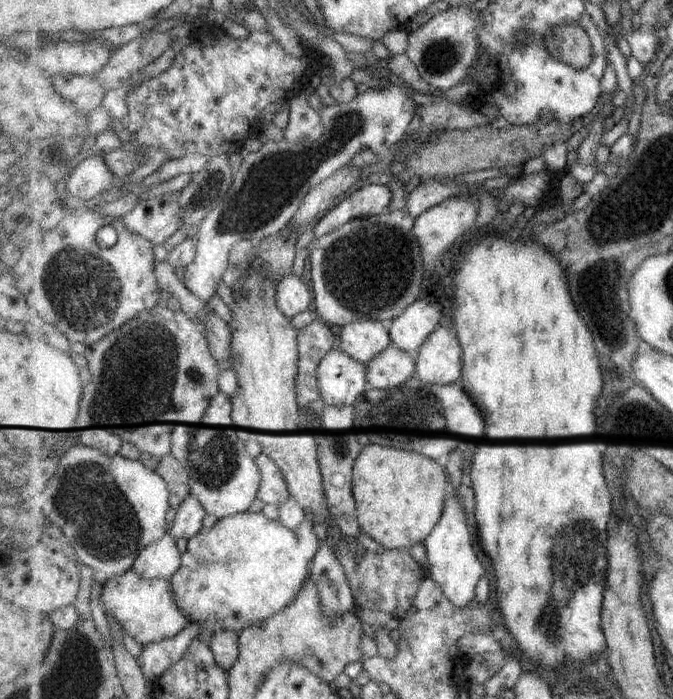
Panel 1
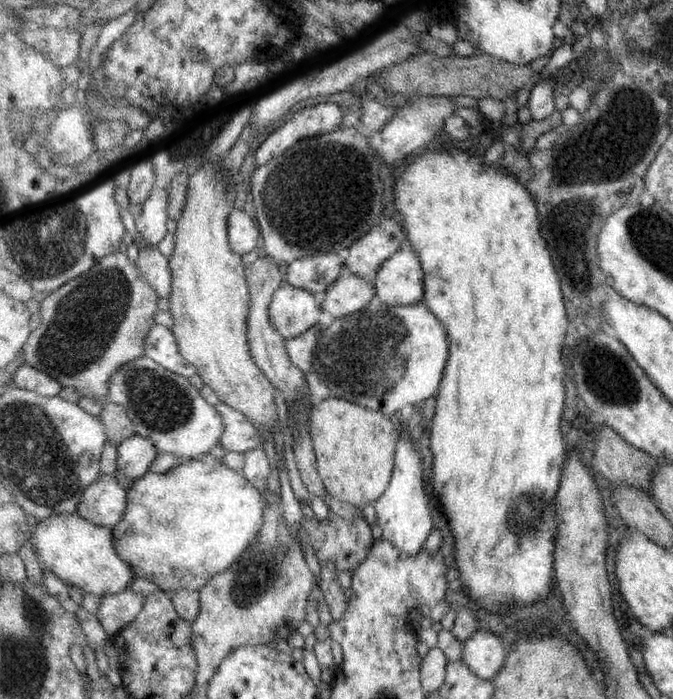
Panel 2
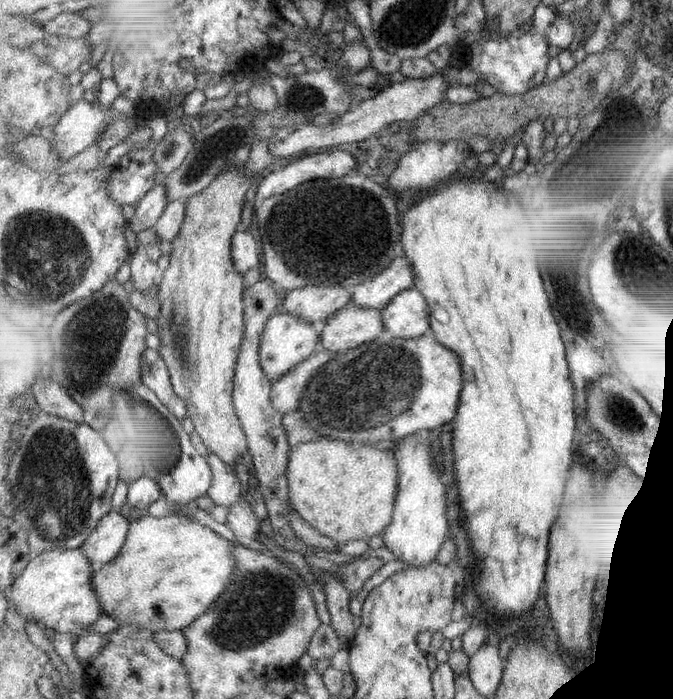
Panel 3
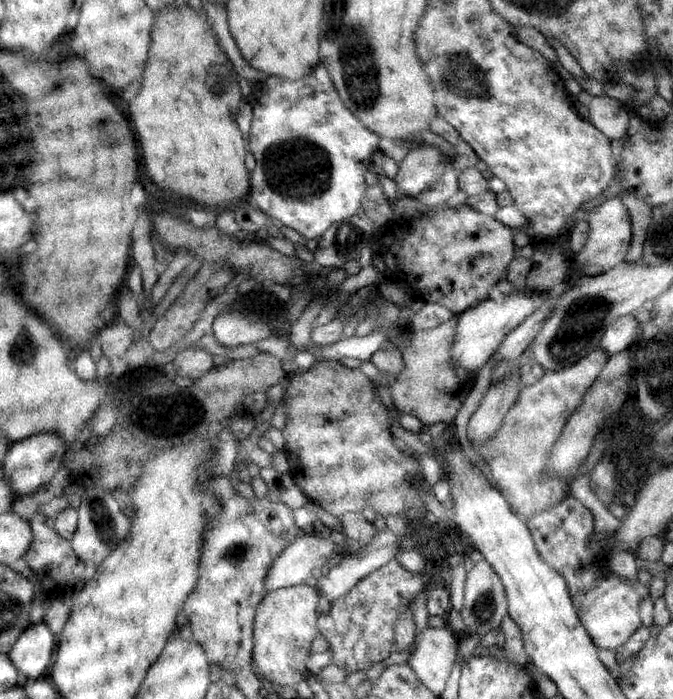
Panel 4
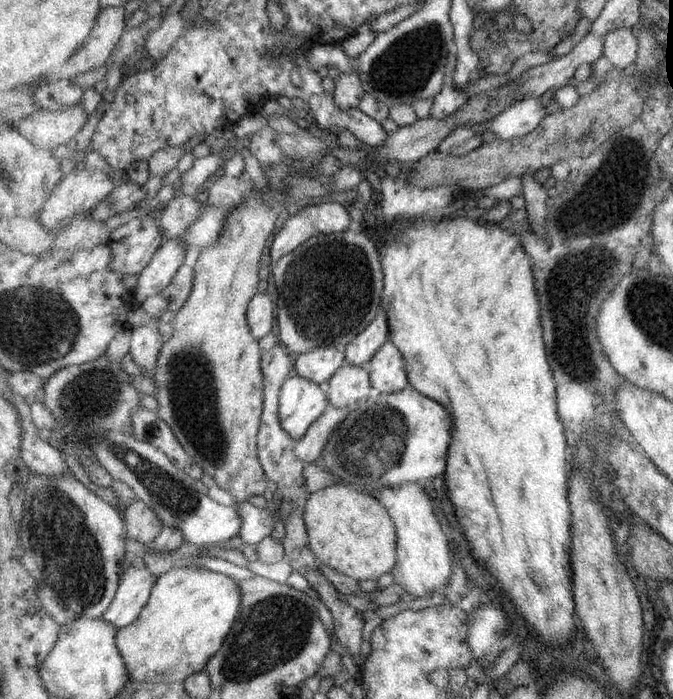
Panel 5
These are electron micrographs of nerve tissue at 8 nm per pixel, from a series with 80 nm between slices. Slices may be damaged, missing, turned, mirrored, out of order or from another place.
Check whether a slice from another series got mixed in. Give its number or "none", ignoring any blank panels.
4

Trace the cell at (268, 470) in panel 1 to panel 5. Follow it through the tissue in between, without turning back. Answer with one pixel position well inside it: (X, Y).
(258, 521)

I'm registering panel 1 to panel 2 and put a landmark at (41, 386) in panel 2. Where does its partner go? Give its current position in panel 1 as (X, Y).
(101, 436)

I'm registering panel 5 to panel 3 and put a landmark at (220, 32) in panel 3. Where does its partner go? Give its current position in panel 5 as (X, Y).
(206, 87)

